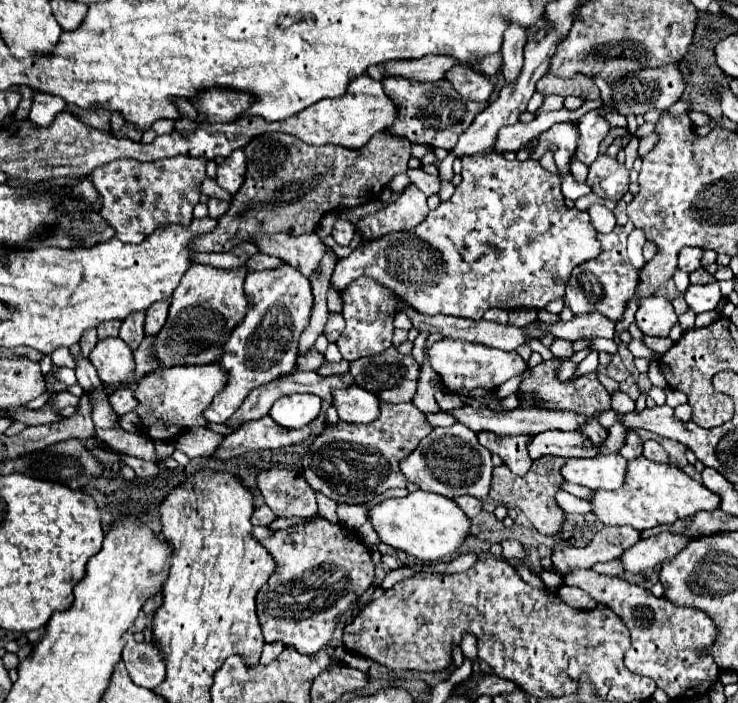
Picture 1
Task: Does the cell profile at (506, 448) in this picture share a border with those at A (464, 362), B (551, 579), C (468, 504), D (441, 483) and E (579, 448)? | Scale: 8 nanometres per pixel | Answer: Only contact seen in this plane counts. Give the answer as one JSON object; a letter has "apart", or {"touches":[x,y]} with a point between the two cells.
{"A":"apart","B":"apart","C":"apart","D":{"touches":[482,444]},"E":{"touches":[527,449]}}

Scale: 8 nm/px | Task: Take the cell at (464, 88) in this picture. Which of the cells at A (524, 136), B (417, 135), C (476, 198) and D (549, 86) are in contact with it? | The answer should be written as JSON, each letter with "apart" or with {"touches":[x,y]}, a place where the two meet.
{"A":"apart","B":{"touches":[460,93]},"C":"apart","D":"apart"}

